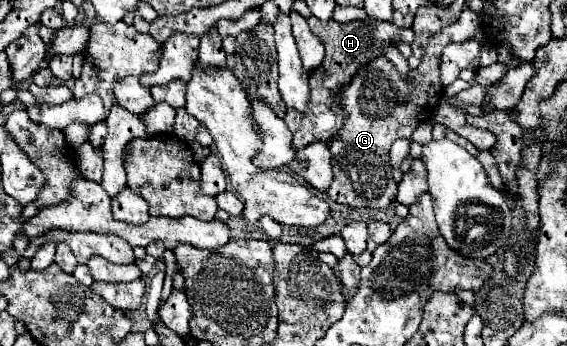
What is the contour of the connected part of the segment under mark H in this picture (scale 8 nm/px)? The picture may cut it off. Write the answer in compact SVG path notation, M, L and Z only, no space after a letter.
M310 17L308 25L314 31L314 35L318 35L318 39L324 43L326 57L324 57L322 65L310 73L312 103L308 107L308 113L304 113L304 115L296 113L294 119L284 117L286 125L290 127L290 131L294 135L292 143L296 149L302 149L314 141L330 141L342 129L346 111L344 111L344 107L340 107L340 95L342 95L342 89L352 81L352 77L356 75L356 71L360 69L360 65L364 61L372 61L372 59L380 57L382 49L386 45L390 45L392 39L398 39L404 43L412 43L412 39L414 39L412 29L400 29L390 21L380 21L380 19L372 19L372 17L366 17L366 21L350 21L350 23L338 23L334 19L320 21L316 17Z

